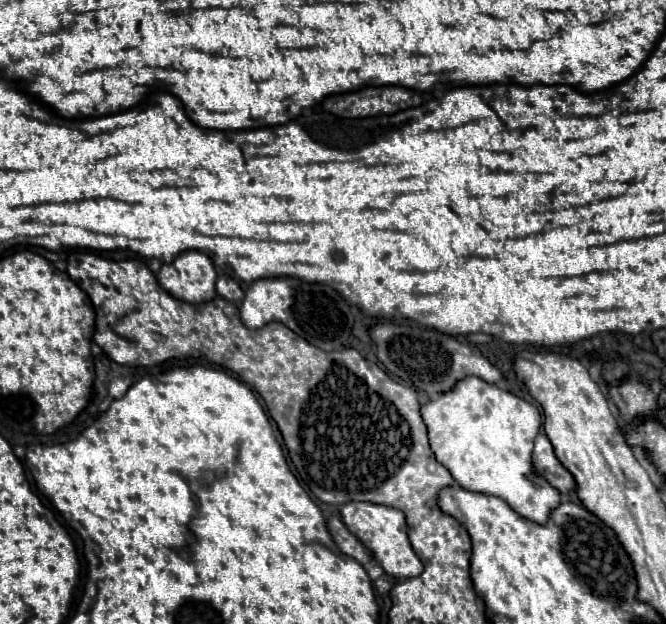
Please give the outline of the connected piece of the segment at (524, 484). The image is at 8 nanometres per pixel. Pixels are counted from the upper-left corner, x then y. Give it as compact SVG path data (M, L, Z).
M466 376L466 380L458 380L458 384L454 384L450 392L440 392L436 400L428 400L426 404L422 404L420 414L428 428L428 438L436 460L448 468L452 478L462 488L498 496L520 516L526 516L528 520L534 520L538 524L546 524L550 510L560 504L560 492L552 488L544 478L536 478L532 470L534 438L542 425L542 415L536 404L526 402L524 398L502 390L496 384L484 382L478 376Z

